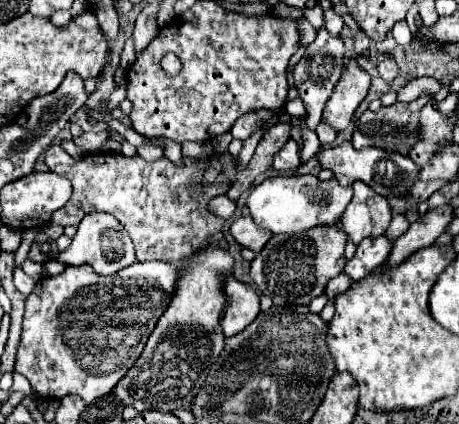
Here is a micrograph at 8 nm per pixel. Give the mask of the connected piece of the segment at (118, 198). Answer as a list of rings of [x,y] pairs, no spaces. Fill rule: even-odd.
[[[51,146],[45,152],[45,164],[49,166],[51,172],[65,176],[73,184],[71,200],[61,210],[53,212],[53,222],[57,222],[61,226],[77,226],[81,222],[81,218],[91,212],[109,212],[129,232],[139,262],[147,262],[147,260],[179,262],[179,260],[191,258],[193,254],[197,254],[199,250],[203,250],[207,246],[227,248],[227,242],[223,236],[225,220],[209,214],[207,204],[213,196],[225,194],[229,190],[229,184],[233,182],[233,176],[237,174],[235,158],[231,158],[231,156],[223,158],[223,160],[213,160],[213,158],[205,160],[203,158],[193,164],[189,164],[189,158],[185,158],[185,166],[177,168],[167,158],[161,158],[157,162],[145,162],[141,156],[125,158],[123,154],[111,156],[105,152],[75,160],[61,146]]]

